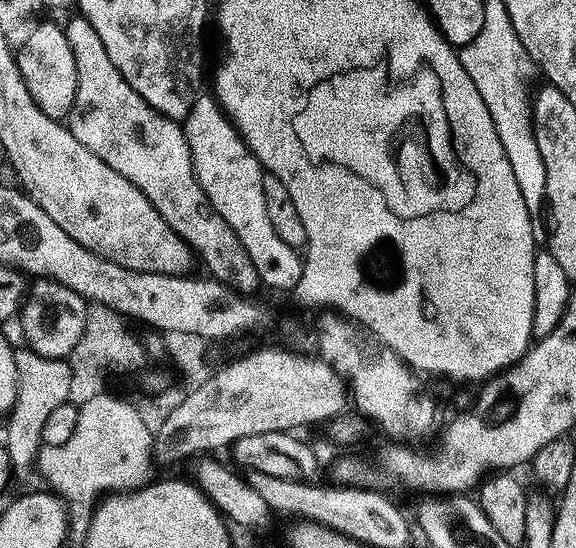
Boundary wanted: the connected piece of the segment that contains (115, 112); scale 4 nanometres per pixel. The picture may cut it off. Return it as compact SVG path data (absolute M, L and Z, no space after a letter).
M75 18L74 31L66 31L76 57L76 101L68 126L71 133L108 169L116 169L124 181L132 181L156 210L166 225L186 242L187 247L207 267L209 274L219 283L225 283L239 293L254 293L260 287L258 270L248 257L248 249L240 245L240 237L232 233L232 225L214 211L208 201L192 161L192 149L186 140L185 130L175 120L164 117L124 81L120 69L112 65L104 41L90 22Z

